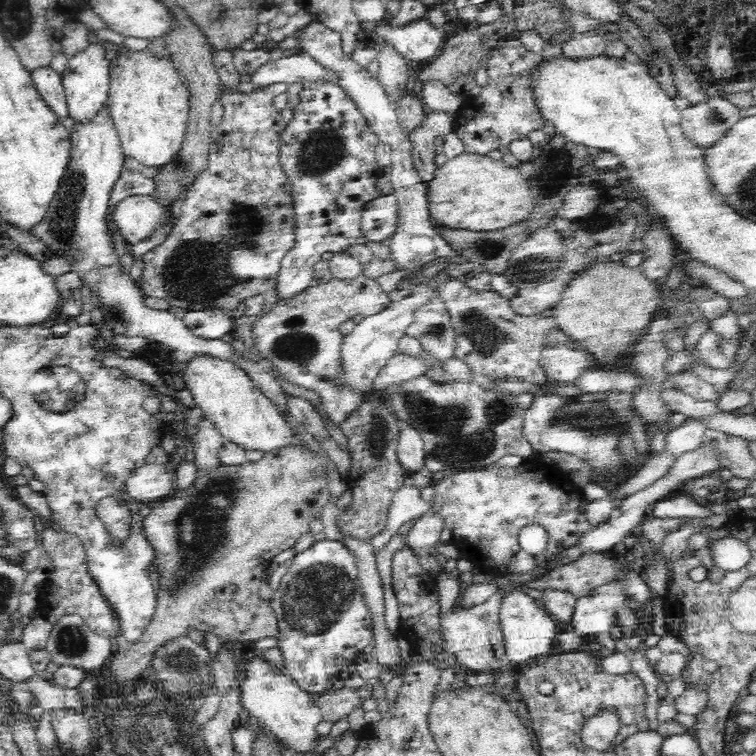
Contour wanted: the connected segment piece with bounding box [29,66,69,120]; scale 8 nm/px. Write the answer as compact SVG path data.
M40 66L30 70L36 91L42 96L47 106L63 120L69 115L67 97L65 94L62 76L50 66Z

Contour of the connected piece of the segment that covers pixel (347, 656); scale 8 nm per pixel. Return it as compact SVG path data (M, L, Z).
M326 539L315 542L290 561L288 572L269 603L277 616L278 647L286 661L288 676L296 680L296 684L311 696L312 693L332 688L332 683L341 676L344 666L354 663L356 656L366 646L370 646L373 625L360 591L356 558L342 542Z

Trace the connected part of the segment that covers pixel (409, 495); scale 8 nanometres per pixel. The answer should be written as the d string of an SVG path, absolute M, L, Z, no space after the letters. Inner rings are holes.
M409 485L398 488L392 497L384 530L371 539L377 553L390 542L392 536L399 533L399 528L404 526L406 522L418 521L432 513L430 504L426 504L425 500L422 499L419 488Z

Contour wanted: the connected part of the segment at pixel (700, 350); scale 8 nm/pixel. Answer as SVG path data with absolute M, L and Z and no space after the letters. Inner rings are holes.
M710 328L700 336L693 351L696 354L697 362L720 368L720 370L732 367L732 363L736 360L734 356L738 352L734 339L717 335Z

